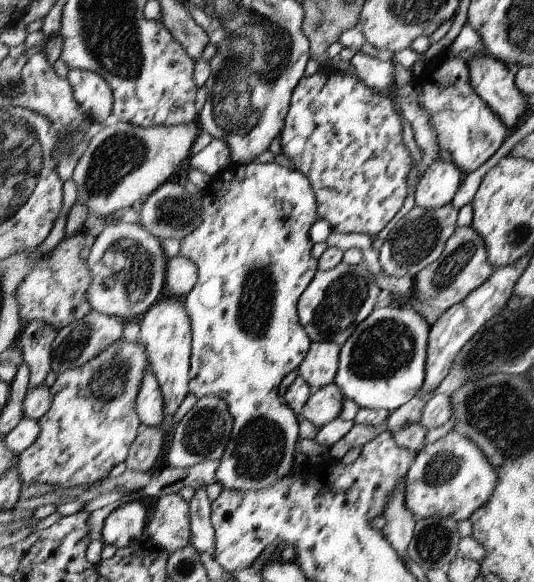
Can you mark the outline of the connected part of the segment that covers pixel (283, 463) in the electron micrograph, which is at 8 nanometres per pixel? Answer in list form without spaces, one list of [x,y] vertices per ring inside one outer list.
[[[251,161],[245,164],[235,164],[224,168],[219,174],[212,177],[209,185],[201,191],[202,223],[186,237],[180,240],[180,254],[190,258],[198,268],[198,279],[195,286],[186,296],[188,317],[192,325],[192,358],[191,358],[191,389],[198,398],[215,395],[221,397],[227,404],[234,420],[230,442],[220,458],[216,470],[216,482],[220,482],[225,489],[236,491],[260,491],[269,489],[279,483],[286,475],[289,475],[295,446],[299,440],[299,418],[291,410],[291,407],[279,398],[279,384],[289,372],[297,370],[301,362],[307,356],[311,348],[312,339],[308,331],[300,322],[299,300],[307,285],[314,279],[318,271],[318,259],[313,258],[312,242],[309,240],[310,228],[319,218],[319,200],[312,189],[309,178],[297,169],[289,169],[278,163],[259,163]]]

